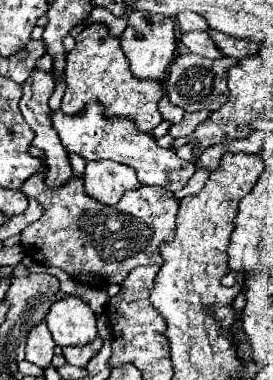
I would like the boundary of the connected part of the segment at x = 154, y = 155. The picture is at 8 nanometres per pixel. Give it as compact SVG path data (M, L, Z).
M97 102L87 104L83 112L79 112L77 116L69 116L61 110L57 112L51 110L49 118L67 152L75 152L85 160L113 160L113 162L131 166L137 172L137 178L141 184L165 186L167 190L177 192L195 174L195 164L181 160L169 148L157 146L155 138L151 134L137 132L131 120L125 120L121 116L105 116L105 108L101 108Z

